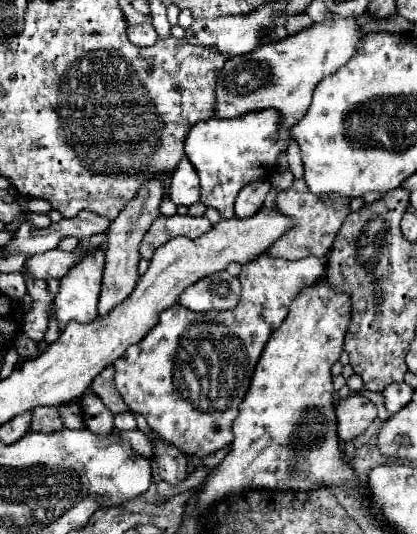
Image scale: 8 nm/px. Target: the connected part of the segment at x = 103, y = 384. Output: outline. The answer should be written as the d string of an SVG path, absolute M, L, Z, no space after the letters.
M113 366L105 368L97 380L93 380L91 384L91 390L103 400L103 404L113 412L113 414L121 414L121 412L129 412L129 406L121 400L117 388L115 388L115 382L113 382Z

